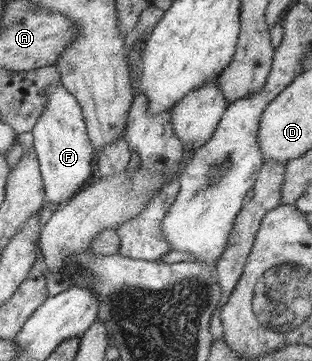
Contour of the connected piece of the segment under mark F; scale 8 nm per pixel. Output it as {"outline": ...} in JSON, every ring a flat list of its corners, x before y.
{"outline":[[51,83,46,88,47,100,43,112,31,128,33,153,38,161,42,179,44,201,63,205,77,193,82,183,91,175,93,147,89,141,79,102,61,85]]}

